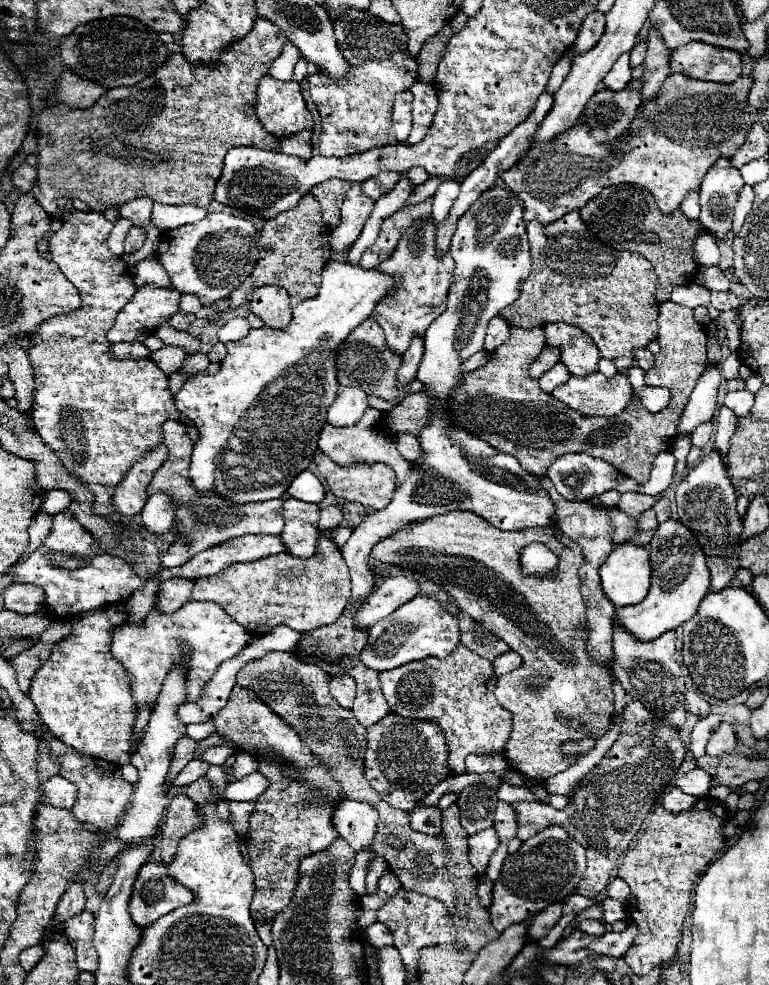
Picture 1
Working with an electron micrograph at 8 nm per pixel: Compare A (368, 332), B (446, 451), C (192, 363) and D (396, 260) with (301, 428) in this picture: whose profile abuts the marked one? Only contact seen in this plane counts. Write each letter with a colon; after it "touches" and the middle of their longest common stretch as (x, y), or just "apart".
A: touches (339, 345)
B: touches (317, 435)
C: touches (196, 373)
D: touches (388, 292)

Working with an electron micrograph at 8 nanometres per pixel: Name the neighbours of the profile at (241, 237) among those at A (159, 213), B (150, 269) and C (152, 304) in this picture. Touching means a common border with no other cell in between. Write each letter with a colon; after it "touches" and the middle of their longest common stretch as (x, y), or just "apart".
A: touches (184, 224)
B: touches (164, 269)
C: touches (175, 288)

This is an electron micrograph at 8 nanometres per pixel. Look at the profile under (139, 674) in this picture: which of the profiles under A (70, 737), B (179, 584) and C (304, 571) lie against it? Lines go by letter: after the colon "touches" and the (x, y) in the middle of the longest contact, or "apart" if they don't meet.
A: touches (124, 667)
B: touches (174, 612)
C: touches (226, 613)

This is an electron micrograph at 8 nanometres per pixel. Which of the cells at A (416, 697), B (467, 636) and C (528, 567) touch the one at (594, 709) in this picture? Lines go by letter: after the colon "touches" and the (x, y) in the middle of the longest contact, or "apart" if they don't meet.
A: touches (506, 709)
B: touches (500, 638)
C: touches (546, 547)

